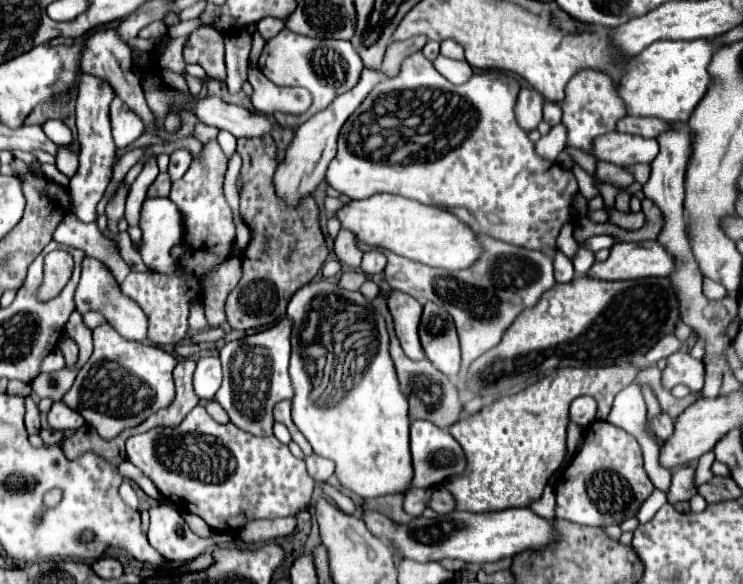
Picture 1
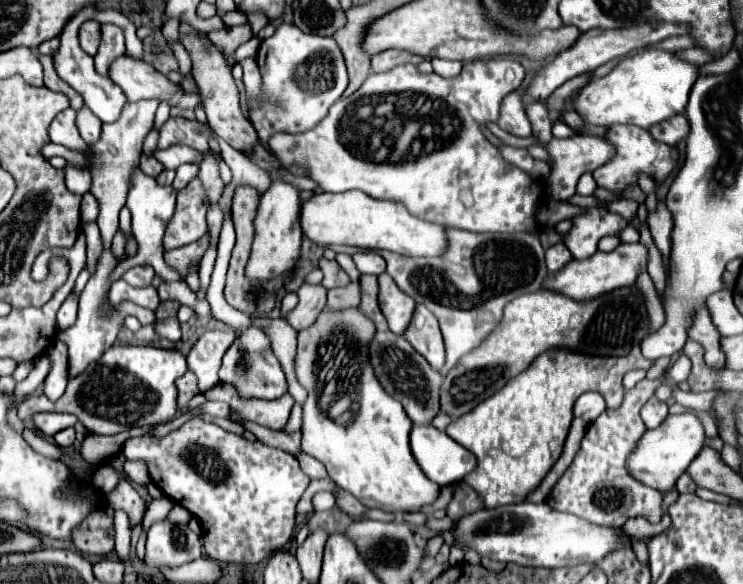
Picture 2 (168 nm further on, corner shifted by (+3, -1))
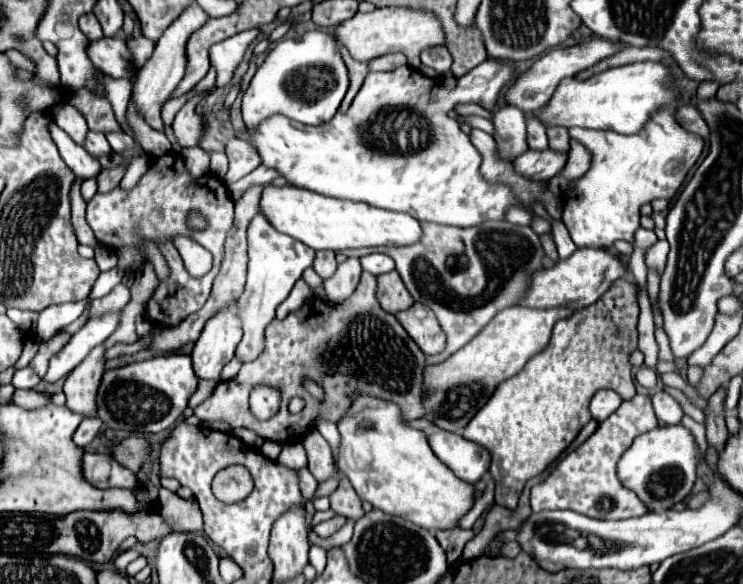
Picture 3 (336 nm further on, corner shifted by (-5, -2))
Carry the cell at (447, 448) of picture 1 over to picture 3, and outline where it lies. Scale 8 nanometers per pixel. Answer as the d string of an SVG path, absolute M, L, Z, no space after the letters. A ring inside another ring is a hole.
M436 430L428 436L432 452L450 468L454 474L470 484L478 482L488 466L490 466L490 452L480 444L466 440L460 434Z

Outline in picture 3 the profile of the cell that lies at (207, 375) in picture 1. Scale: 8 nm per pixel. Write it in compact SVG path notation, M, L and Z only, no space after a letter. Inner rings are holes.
M238 302L226 312L216 312L202 330L192 350L192 366L198 378L220 380L222 368L234 358L234 350L242 340L242 324L238 320Z

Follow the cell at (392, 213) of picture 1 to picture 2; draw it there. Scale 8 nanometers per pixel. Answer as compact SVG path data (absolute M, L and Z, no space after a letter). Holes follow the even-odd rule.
M362 191L316 193L310 201L304 201L300 225L310 241L324 247L356 245L362 249L388 249L410 257L438 257L448 247L442 225L418 219L398 201L372 199Z

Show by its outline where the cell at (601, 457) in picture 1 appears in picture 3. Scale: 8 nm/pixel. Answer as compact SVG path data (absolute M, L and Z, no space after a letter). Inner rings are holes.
M636 394L632 400L624 400L610 418L598 424L598 430L586 442L582 442L576 450L566 454L550 472L550 476L532 488L532 510L542 512L566 508L600 520L624 520L646 514L648 510L638 500L638 496L632 490L624 488L616 478L616 462L620 460L622 452L634 442L636 436L656 426L656 414L652 410L652 402L648 396Z

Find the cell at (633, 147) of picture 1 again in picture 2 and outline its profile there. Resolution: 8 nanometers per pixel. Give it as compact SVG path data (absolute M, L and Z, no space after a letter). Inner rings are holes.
M576 133L568 139L552 139L548 143L548 153L554 161L554 167L552 167L552 173L550 173L550 179L548 179L548 193L556 201L568 201L570 197L576 195L578 179L584 173L592 173L594 169L608 163L616 155L616 149L612 147L612 143L608 139L604 139L600 135Z

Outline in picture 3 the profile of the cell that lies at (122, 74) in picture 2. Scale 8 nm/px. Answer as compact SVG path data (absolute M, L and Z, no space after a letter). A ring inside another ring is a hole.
M102 38L88 44L90 62L104 74L114 78L132 78L136 72L126 42L122 38Z

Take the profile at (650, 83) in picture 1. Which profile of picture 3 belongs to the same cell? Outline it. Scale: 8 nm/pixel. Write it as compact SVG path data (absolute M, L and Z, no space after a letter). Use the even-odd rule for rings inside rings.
M634 62L626 66L616 66L606 72L594 74L586 80L568 76L558 84L550 104L532 112L534 118L542 120L546 126L580 126L590 130L614 130L618 134L636 134L650 120L654 110L672 100L672 92L666 90L670 84L668 70L658 62Z

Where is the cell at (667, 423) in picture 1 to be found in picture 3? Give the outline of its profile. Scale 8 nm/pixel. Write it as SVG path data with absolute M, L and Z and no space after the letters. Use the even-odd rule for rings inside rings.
M664 390L656 392L652 396L652 404L654 404L654 412L660 420L664 420L666 424L680 424L684 412L682 412L680 404L670 394L666 394Z

